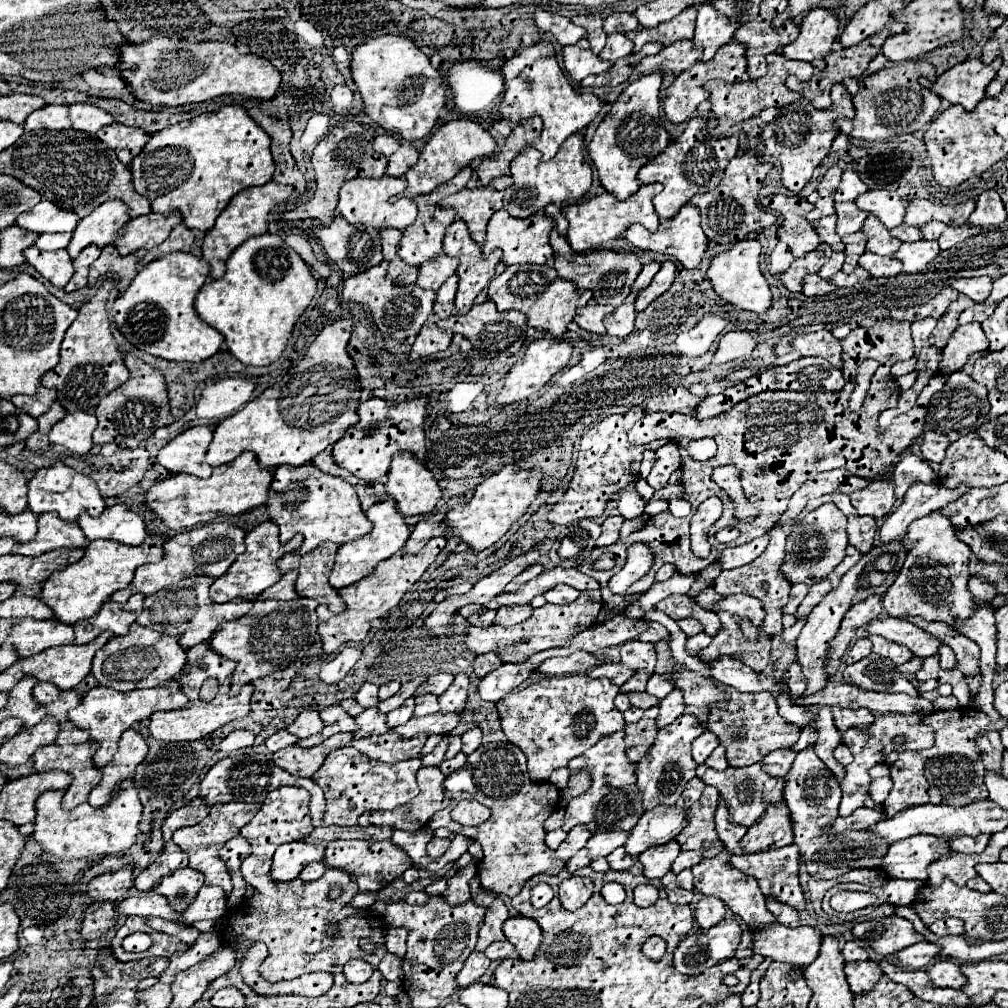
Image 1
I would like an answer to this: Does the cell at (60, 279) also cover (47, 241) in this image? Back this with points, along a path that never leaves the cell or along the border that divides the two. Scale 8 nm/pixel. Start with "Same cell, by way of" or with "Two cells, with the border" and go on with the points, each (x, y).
Two cells, with the border (34, 246), (39, 247), (44, 251), (57, 251), (58, 249), (66, 248)

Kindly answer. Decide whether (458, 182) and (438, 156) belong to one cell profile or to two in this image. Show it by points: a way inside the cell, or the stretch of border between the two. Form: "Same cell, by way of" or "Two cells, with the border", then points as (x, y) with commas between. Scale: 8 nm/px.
Two cells, with the border (415, 200), (419, 196), (432, 193), (440, 185), (448, 183), (462, 169), (472, 167)

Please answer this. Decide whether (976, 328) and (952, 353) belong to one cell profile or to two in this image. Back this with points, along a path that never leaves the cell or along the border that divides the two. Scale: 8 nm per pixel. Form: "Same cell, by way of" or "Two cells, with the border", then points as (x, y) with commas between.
Same cell, by way of (966, 340)

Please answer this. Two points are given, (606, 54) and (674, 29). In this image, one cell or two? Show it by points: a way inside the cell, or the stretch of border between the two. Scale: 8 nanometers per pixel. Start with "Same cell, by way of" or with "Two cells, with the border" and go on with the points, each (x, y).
Two cells, with the border (626, 34), (626, 37), (628, 37), (628, 39), (631, 39), (632, 43), (634, 43), (633, 52)

